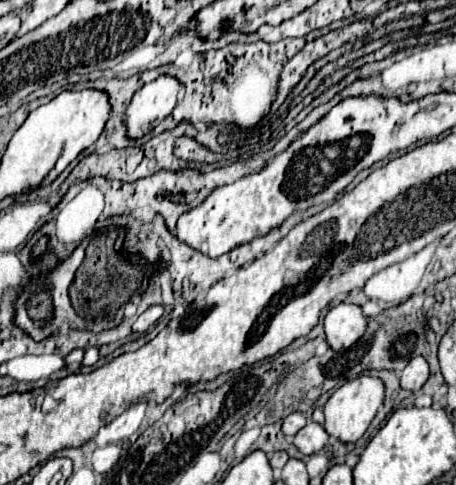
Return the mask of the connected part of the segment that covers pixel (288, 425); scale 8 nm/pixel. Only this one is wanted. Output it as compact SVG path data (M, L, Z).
M292 412L290 416L286 416L284 422L282 422L282 432L284 432L286 440L292 440L294 434L296 434L306 422L308 422L308 420L306 420L304 414L300 414L300 412Z

